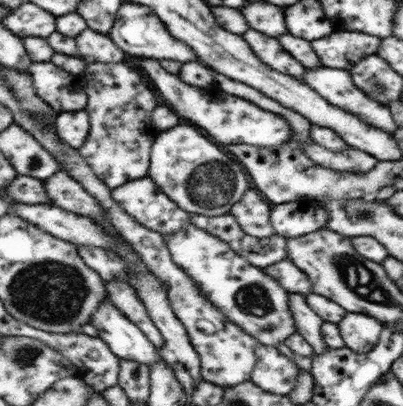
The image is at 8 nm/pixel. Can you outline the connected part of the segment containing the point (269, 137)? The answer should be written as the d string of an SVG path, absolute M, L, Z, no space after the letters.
M144 58L142 69L150 75L152 83L160 91L160 95L166 99L166 103L176 111L187 123L194 123L204 133L208 133L214 141L220 141L224 145L234 143L248 143L258 148L273 148L291 141L290 124L277 113L264 110L249 100L230 95L213 85L210 91L196 88L180 81L176 75L167 73L159 60Z

